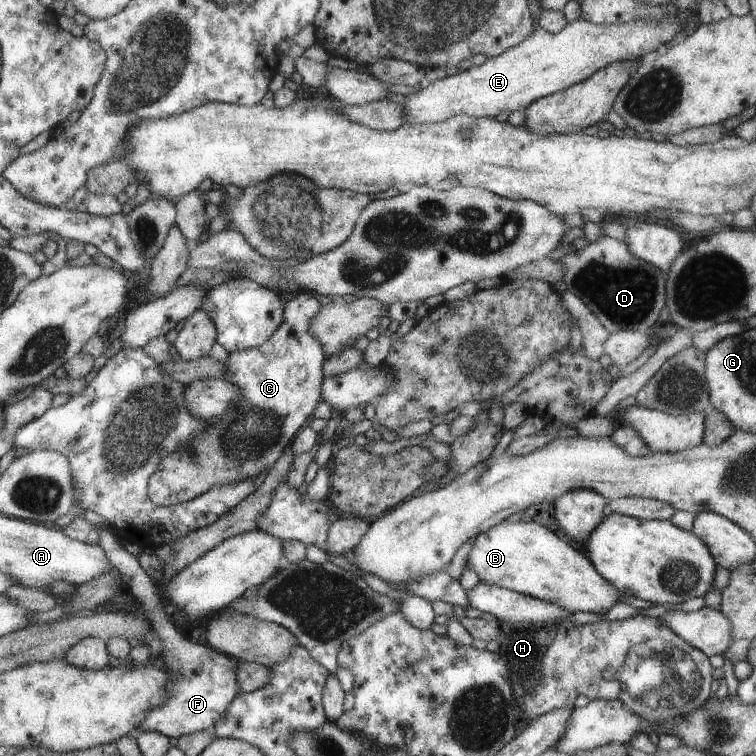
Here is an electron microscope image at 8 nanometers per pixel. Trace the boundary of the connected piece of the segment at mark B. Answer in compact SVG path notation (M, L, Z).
M501 521L485 533L478 534L469 550L466 566L475 570L480 582L503 587L519 594L555 604L569 614L607 612L621 600L630 602L622 592L595 572L589 560L555 536L549 528L535 522Z

